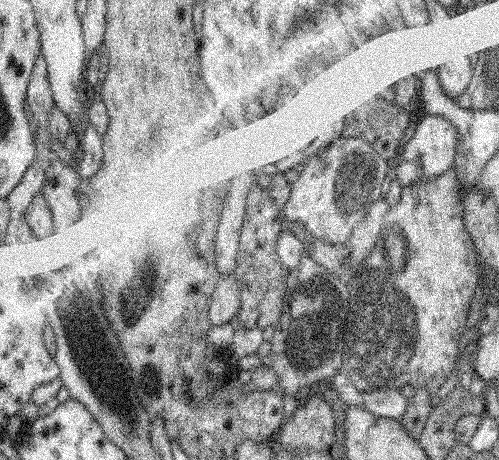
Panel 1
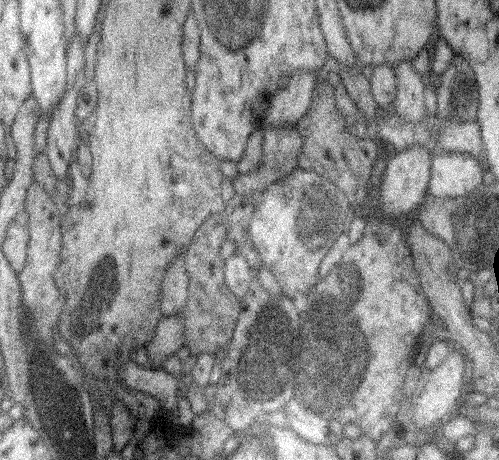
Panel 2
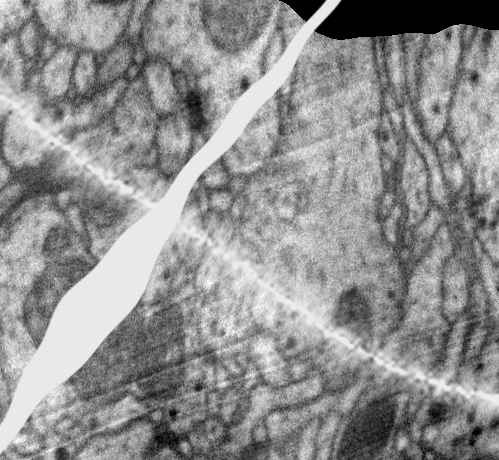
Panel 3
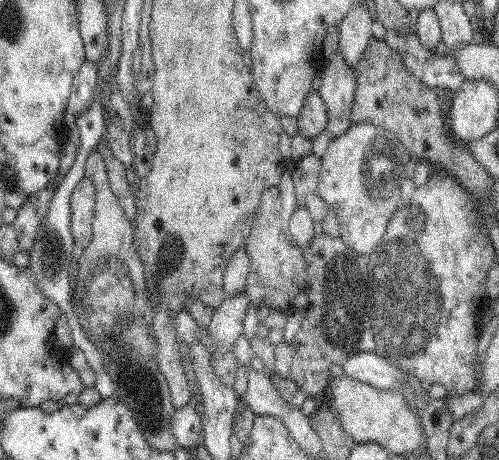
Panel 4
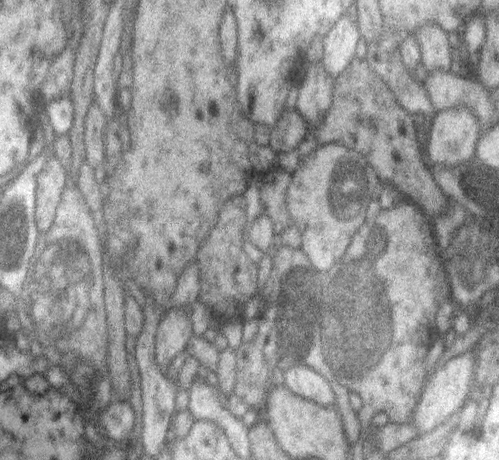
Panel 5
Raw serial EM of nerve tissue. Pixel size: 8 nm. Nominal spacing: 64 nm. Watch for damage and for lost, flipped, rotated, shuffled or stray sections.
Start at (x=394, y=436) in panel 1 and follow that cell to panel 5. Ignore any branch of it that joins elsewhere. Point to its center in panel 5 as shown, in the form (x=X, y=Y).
(x=305, y=429)

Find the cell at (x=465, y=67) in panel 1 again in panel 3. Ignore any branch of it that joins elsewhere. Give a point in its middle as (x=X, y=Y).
(x=56, y=71)

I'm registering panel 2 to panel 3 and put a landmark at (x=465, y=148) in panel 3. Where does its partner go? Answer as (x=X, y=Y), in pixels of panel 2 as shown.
(x=13, y=103)

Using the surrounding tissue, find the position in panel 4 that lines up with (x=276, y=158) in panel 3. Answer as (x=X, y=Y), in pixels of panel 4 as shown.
(x=253, y=98)

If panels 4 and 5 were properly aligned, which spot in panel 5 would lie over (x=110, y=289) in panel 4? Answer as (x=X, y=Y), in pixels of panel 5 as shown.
(x=64, y=278)

